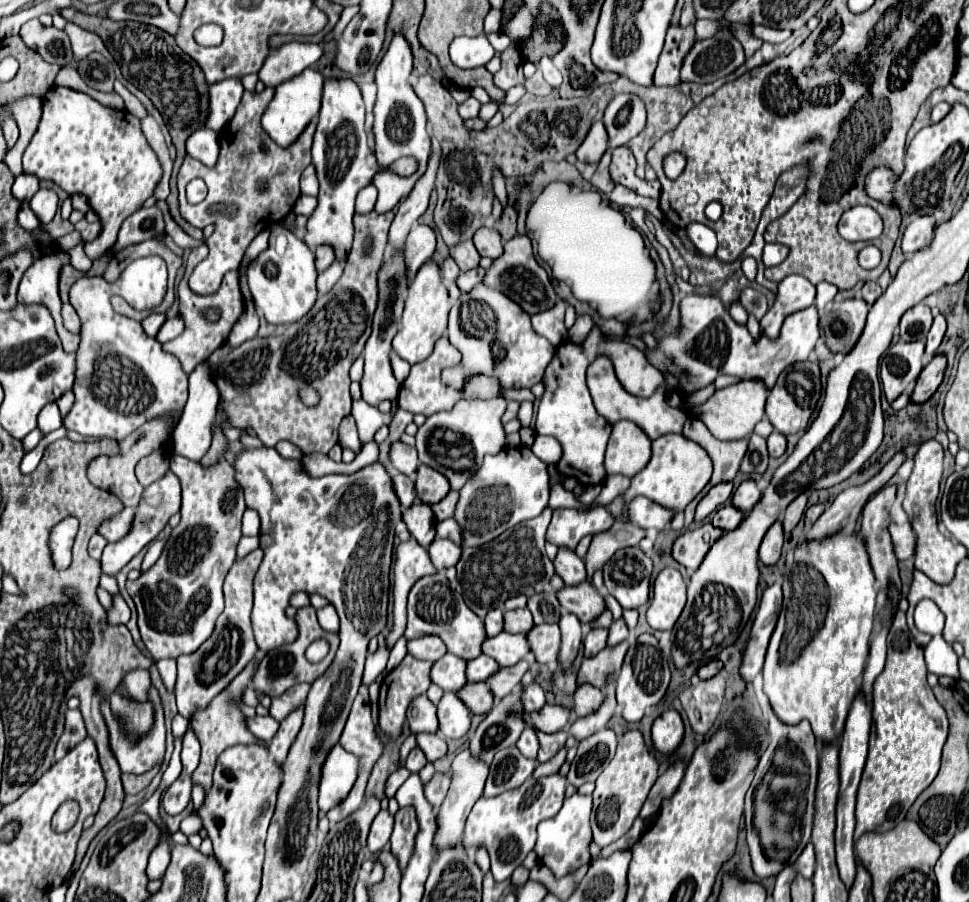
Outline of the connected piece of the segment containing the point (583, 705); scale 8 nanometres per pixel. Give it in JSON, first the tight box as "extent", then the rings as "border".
{"extent":[573,685,603,717],"border":[[[581,685],[577,687],[573,699],[575,699],[575,715],[577,717],[587,717],[589,713],[595,713],[603,705],[603,691],[591,685]]]}

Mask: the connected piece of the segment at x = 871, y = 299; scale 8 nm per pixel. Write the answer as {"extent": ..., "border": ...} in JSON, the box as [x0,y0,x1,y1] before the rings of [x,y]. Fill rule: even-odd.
{"extent":[863,281,883,305],"border":[[[867,281],[867,283],[863,285],[863,299],[865,299],[869,305],[873,305],[873,303],[881,297],[881,293],[883,293],[883,289],[881,289],[879,283],[875,283],[875,281]]]}

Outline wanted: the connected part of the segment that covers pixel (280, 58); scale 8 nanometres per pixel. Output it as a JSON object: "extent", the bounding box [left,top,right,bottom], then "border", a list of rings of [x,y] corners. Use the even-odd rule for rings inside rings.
{"extent":[259,43,323,87],"border":[[[287,43],[279,49],[271,49],[269,57],[265,59],[265,67],[259,71],[259,79],[267,87],[277,87],[289,77],[299,75],[307,67],[313,67],[323,55],[321,45],[311,45],[311,43]]]}

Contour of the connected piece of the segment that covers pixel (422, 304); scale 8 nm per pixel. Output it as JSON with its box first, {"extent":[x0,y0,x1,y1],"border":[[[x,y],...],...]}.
{"extent":[393,259,449,365],"border":[[[431,259],[417,271],[415,279],[409,285],[409,297],[405,301],[401,329],[393,339],[393,351],[405,359],[409,365],[415,365],[419,361],[425,361],[429,353],[433,351],[435,341],[447,331],[447,317],[449,317],[449,293],[447,287],[441,281],[441,273],[437,263]]]}

